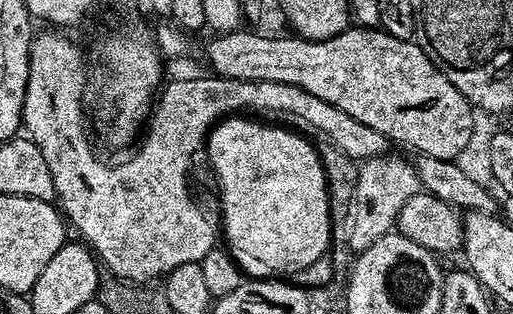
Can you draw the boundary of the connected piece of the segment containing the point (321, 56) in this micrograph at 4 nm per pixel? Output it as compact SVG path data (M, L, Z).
M239 28L231 33L221 33L219 36L213 37L213 42L208 46L208 62L216 69L213 71L222 78L241 78L242 80L250 80L253 84L271 84L274 82L294 84L298 88L310 92L310 96L318 96L318 100L326 100L326 104L334 104L334 108L342 108L342 112L354 116L354 120L362 120L362 124L370 124L370 128L378 128L378 132L385 134L393 143L401 142L404 146L413 146L417 155L425 154L435 158L456 160L461 157L459 154L471 144L472 114L474 115L472 103L462 96L462 92L458 92L458 88L454 88L452 81L424 55L424 50L415 41L395 38L379 28L349 28L342 31L338 36L323 38L317 42L313 42L311 38L291 37L267 38L264 34L251 34L246 28Z

